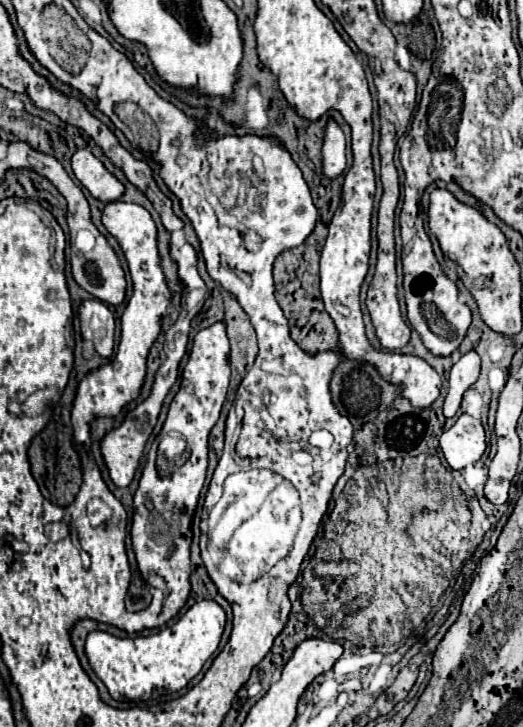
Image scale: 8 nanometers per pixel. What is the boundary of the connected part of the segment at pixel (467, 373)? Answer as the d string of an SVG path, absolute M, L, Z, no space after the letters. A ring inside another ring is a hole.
M469 351L451 367L449 379L475 379L475 375L479 375L479 355Z

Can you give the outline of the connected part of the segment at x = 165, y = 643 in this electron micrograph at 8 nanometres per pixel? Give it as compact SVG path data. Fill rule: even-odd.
M199 601L181 619L183 631L171 625L159 633L133 639L119 639L101 631L87 635L85 653L89 657L89 665L115 701L125 697L135 702L147 702L157 698L157 689L179 691L201 671L203 663L213 655L221 641L225 611L215 601Z

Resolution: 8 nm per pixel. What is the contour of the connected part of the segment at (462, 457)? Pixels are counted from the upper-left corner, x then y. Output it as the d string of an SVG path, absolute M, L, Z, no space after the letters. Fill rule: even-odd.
M463 413L439 437L441 451L451 469L463 469L481 459L485 451L485 429L481 421Z

